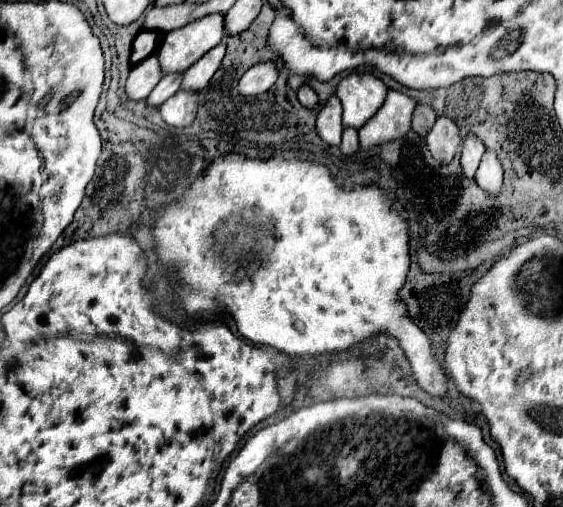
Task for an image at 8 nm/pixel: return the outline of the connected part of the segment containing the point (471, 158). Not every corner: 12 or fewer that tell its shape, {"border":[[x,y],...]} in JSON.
{"border":[[475,136],[463,142],[463,176],[473,180],[485,146]]}

